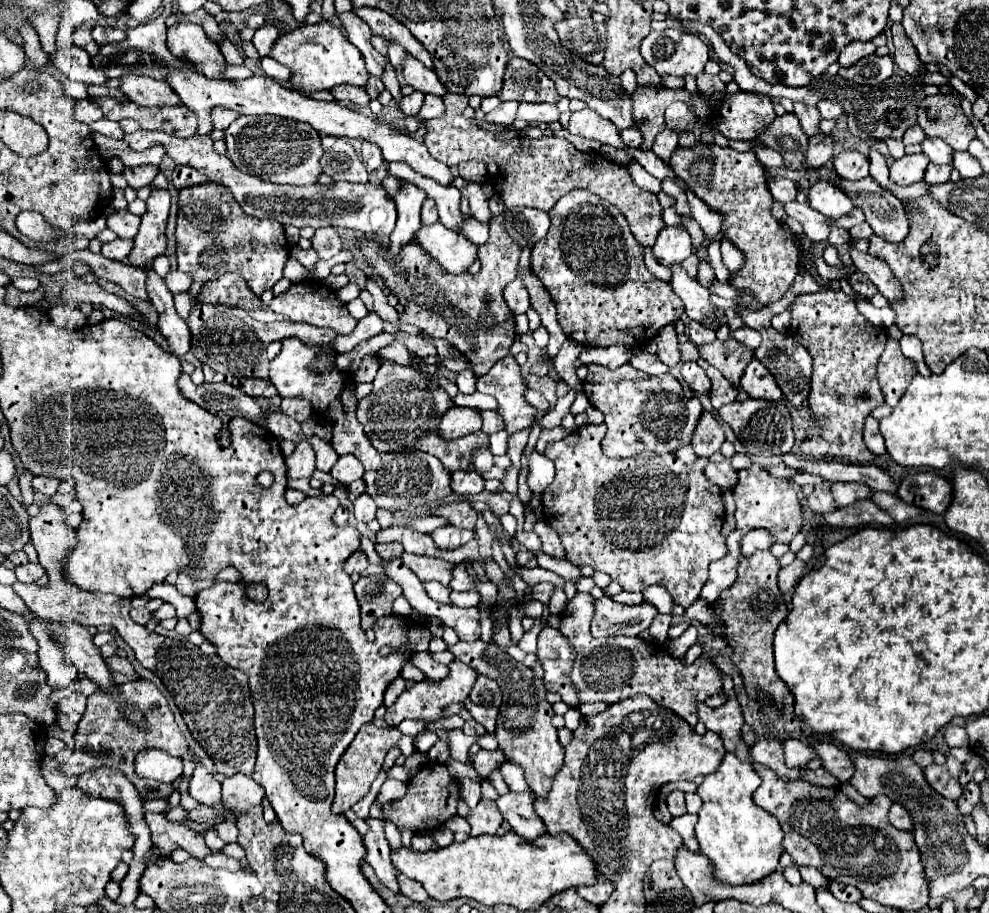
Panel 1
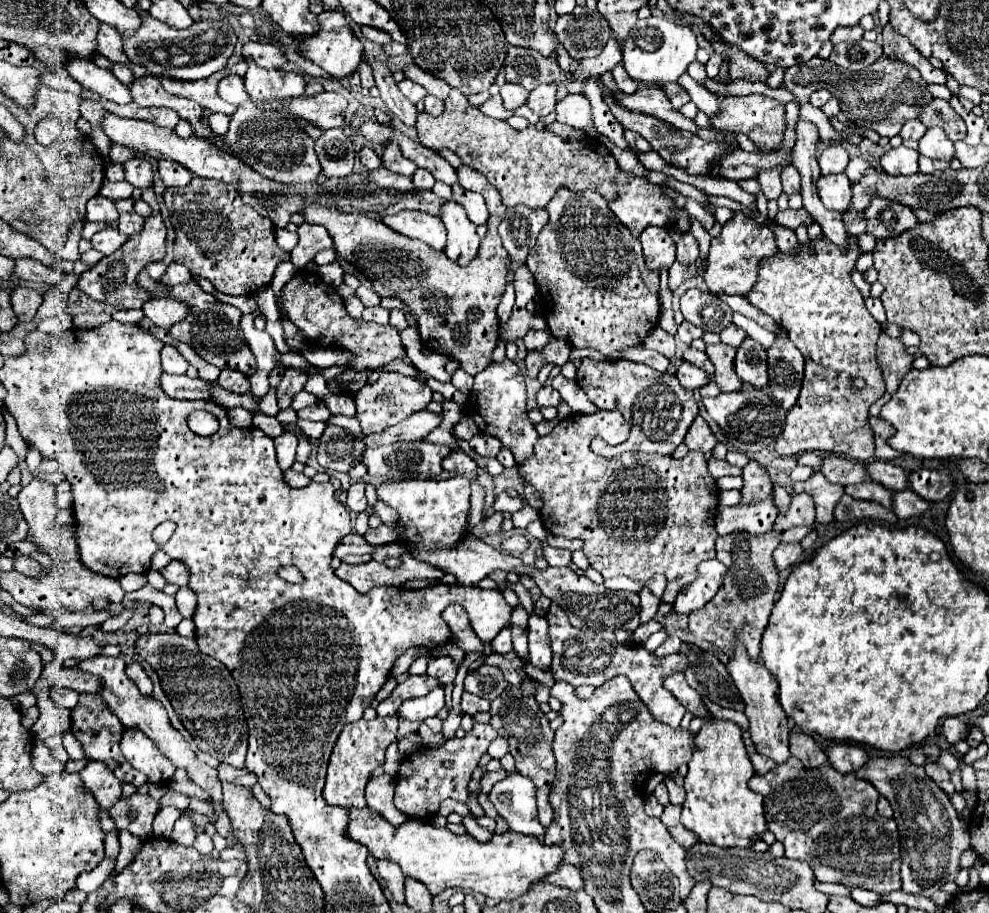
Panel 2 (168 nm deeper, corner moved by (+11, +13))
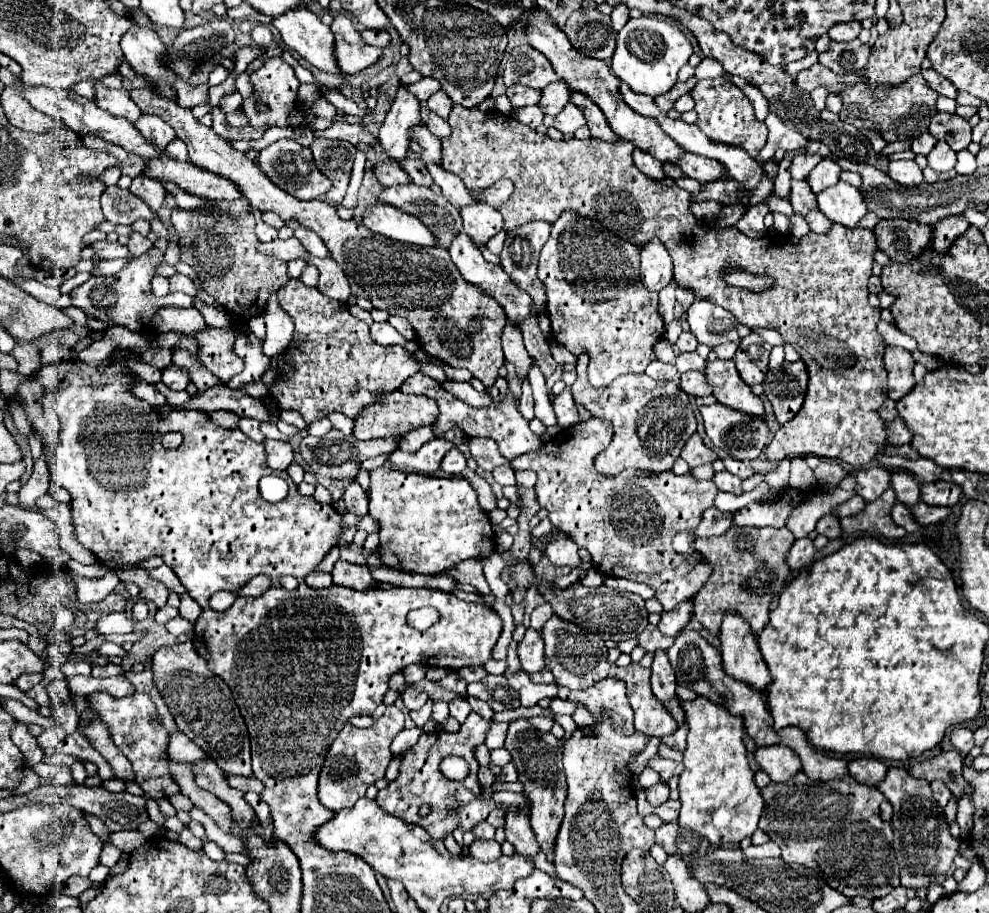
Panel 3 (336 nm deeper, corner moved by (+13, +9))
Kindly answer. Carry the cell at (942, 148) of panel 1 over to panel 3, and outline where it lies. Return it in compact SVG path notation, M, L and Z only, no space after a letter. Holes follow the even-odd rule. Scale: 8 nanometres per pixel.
M940 139L926 159L934 171L950 171L956 163L956 153L950 149L950 145L944 139Z

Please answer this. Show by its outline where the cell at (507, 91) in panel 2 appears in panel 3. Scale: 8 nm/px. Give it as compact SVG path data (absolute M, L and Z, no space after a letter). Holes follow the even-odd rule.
M522 85L508 87L506 95L512 103L512 109L520 109L520 107L526 107L526 105L536 105L538 99L540 99L538 89L530 89L530 87L522 87Z

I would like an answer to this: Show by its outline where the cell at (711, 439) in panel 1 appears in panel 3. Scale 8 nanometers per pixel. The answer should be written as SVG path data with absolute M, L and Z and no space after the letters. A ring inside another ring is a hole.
M694 433L694 435L686 441L686 445L682 447L680 457L682 457L690 467L698 467L698 465L712 463L714 459L718 459L718 455L704 445L704 441L702 441L702 437L700 437L698 433Z

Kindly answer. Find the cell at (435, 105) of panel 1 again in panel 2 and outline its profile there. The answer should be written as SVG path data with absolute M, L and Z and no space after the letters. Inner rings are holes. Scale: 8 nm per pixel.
M426 95L424 103L426 103L426 107L424 107L426 113L430 113L430 115L434 115L434 117L438 117L440 113L444 113L444 101L440 101L440 99L432 97L432 95Z

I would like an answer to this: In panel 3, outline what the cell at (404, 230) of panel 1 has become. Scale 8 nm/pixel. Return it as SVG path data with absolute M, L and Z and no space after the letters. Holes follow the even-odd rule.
M400 87L378 133L378 143L392 161L406 159L408 133L414 123L420 123L420 103L414 95L408 95L408 91Z

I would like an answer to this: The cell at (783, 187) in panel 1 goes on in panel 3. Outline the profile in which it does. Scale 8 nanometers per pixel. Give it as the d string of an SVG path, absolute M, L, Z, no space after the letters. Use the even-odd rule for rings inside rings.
M792 179L792 191L790 191L790 203L798 215L806 215L812 211L816 205L816 195L810 191L810 185L806 181Z

